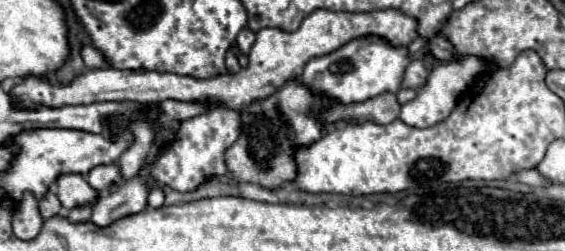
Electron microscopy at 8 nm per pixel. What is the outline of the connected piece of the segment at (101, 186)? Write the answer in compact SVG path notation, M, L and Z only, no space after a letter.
M112 163L112 165L98 165L98 167L90 169L86 175L86 181L92 189L96 189L100 193L108 193L108 187L112 183L120 183L122 177L120 177L118 165Z

